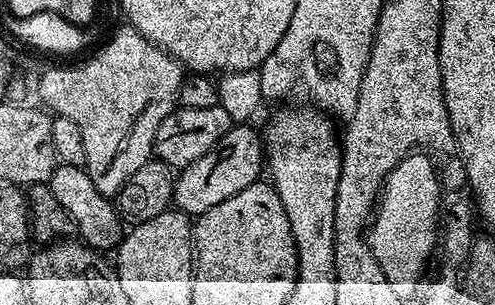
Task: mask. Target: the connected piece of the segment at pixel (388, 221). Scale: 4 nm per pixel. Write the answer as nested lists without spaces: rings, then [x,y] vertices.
[[[407,154],[385,179],[367,239],[371,253],[390,283],[407,284],[423,264],[435,225],[437,184],[424,158]]]

